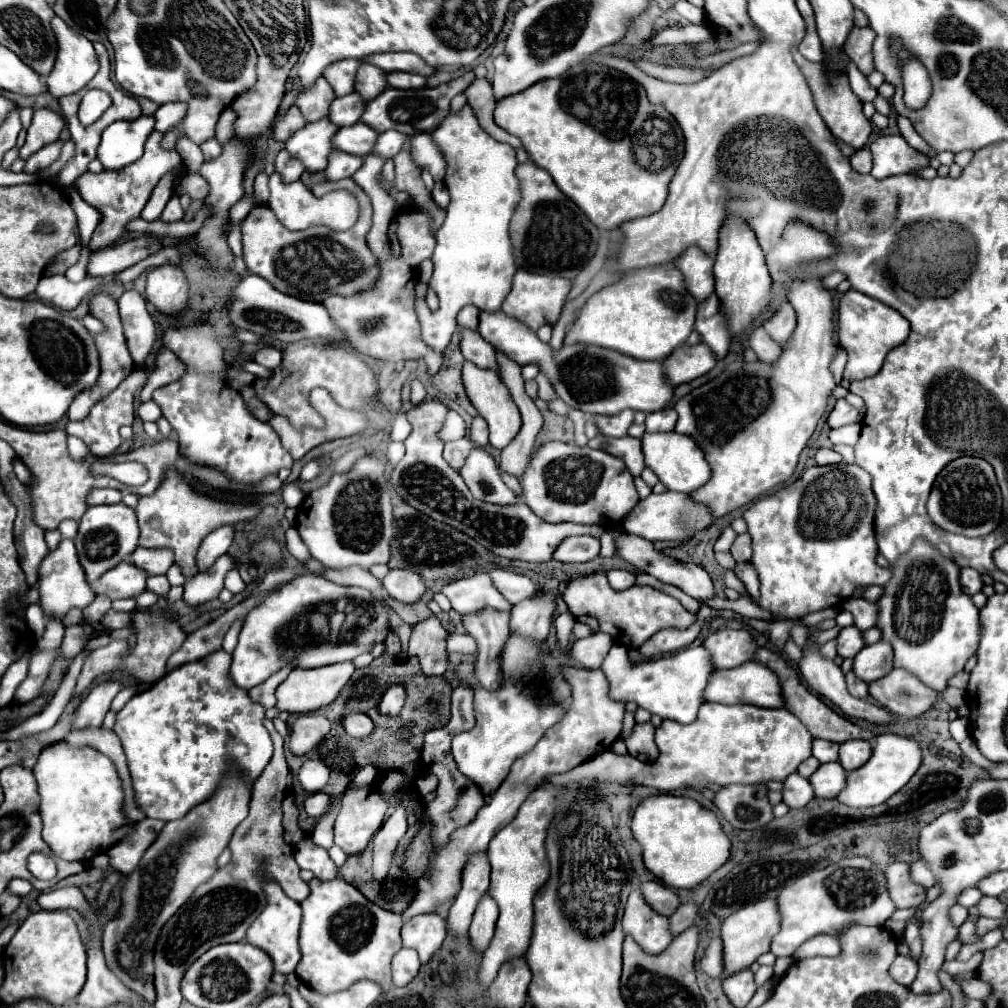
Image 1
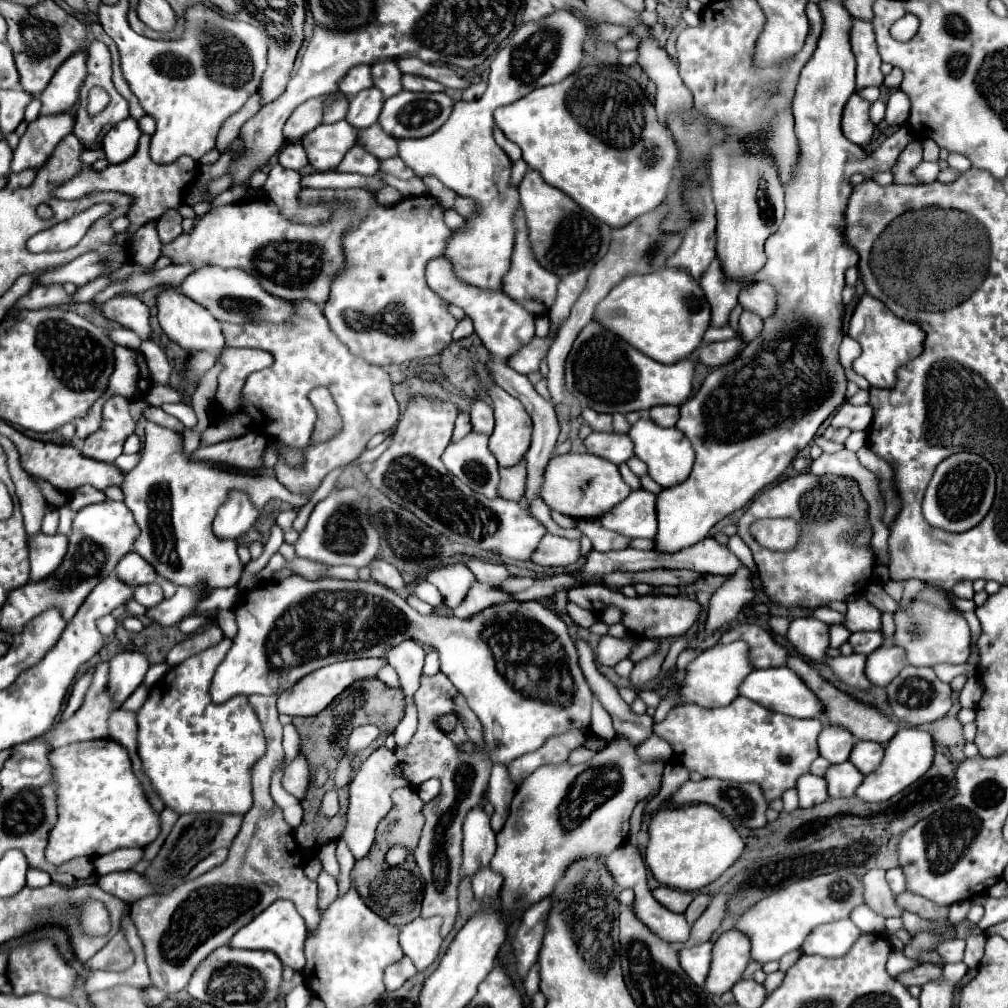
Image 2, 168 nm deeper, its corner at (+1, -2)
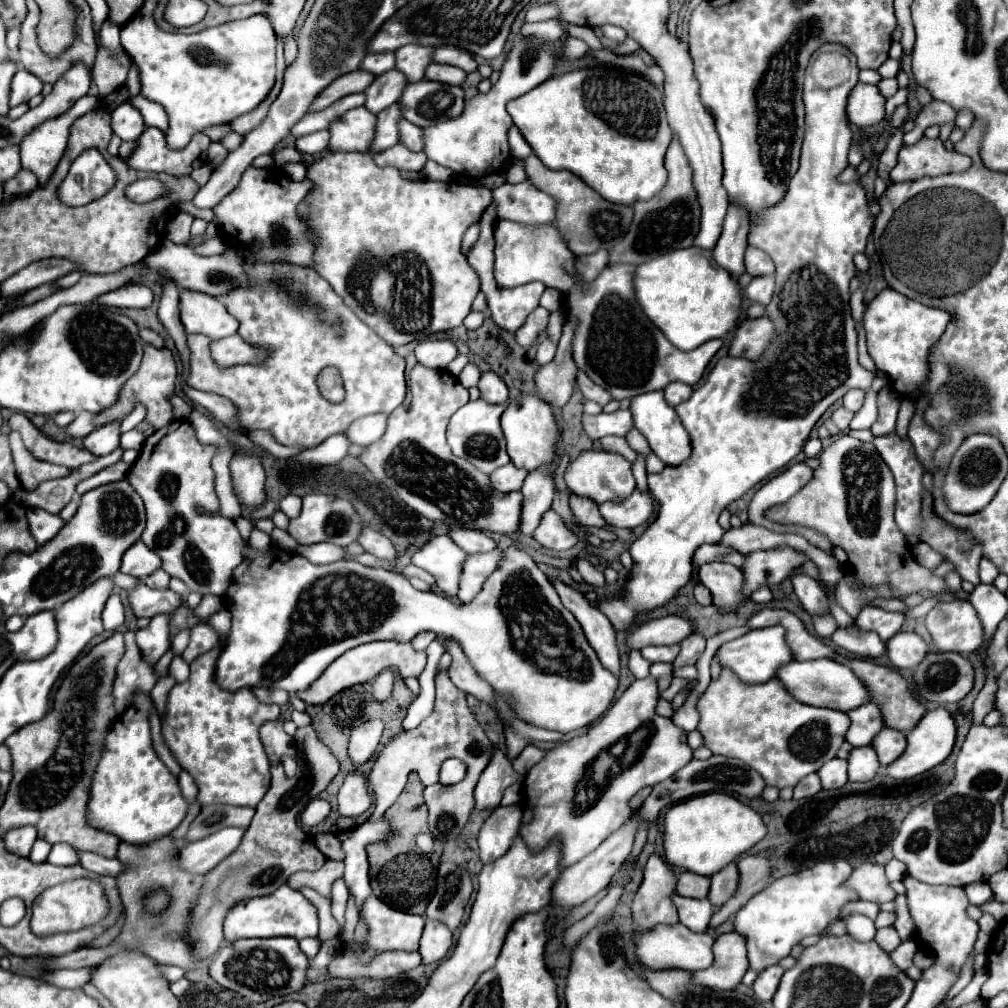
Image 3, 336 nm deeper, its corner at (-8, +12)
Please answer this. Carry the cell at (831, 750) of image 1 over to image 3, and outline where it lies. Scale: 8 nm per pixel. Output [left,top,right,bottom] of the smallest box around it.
[845,702,883,746]

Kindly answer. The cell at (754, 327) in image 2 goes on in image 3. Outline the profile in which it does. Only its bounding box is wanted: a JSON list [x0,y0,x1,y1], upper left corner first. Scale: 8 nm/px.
[745,276,775,306]

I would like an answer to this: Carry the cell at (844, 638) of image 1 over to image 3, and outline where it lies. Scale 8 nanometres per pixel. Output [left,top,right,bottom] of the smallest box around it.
[855,606,905,642]

